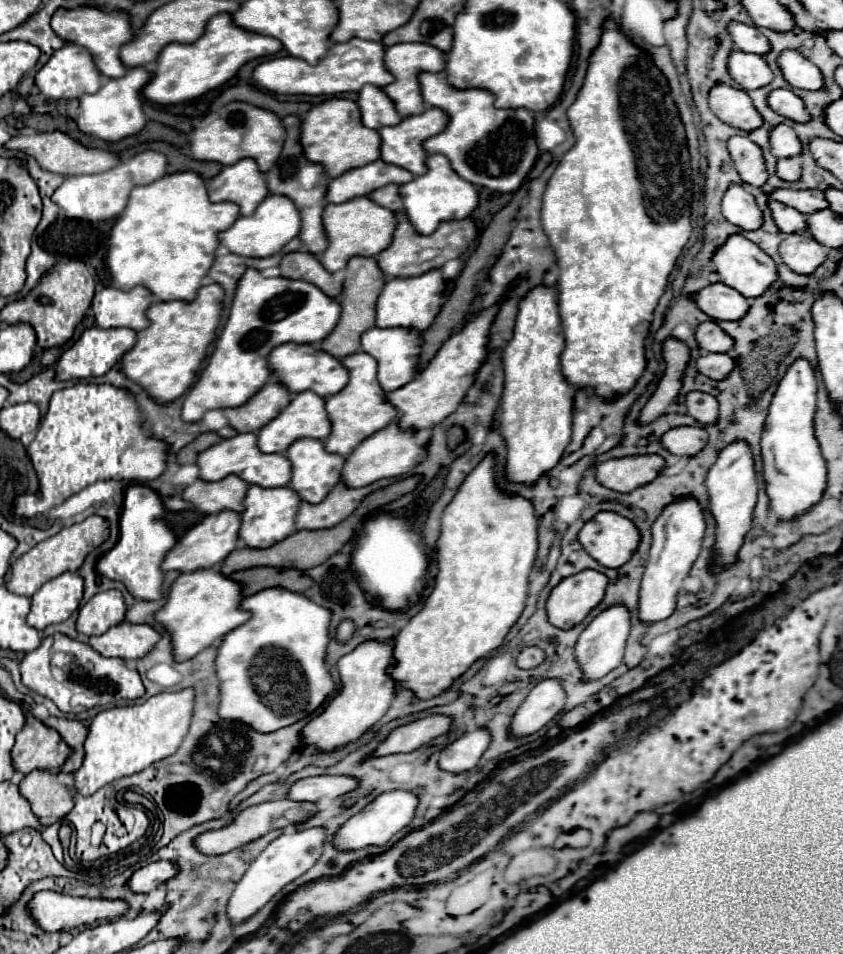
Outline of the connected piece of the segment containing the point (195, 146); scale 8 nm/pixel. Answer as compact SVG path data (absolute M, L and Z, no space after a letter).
M228 103L216 113L206 115L190 133L190 157L196 161L216 161L234 165L240 159L254 159L260 171L272 169L284 145L284 127L280 119L266 109L248 103Z

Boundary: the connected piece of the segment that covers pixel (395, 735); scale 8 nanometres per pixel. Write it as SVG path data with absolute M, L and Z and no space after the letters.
M428 715L424 719L416 719L412 723L392 729L388 737L378 743L372 755L382 757L382 755L392 755L392 753L410 753L430 743L434 737L446 733L448 729L450 729L450 719L444 715Z

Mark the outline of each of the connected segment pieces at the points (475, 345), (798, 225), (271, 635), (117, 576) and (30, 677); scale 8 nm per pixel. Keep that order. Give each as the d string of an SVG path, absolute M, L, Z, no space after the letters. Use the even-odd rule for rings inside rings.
M498 307L484 309L476 317L472 317L458 333L454 333L436 353L436 357L426 365L422 373L414 377L408 385L392 391L386 395L386 401L392 403L398 409L396 425L400 431L422 431L428 427L438 425L442 419L446 419L450 413L456 411L460 401L464 399L466 391L474 383L474 375L480 369L480 365L486 359L486 343L488 343L488 331L492 327L492 321L498 313Z
M768 201L768 207L772 211L772 219L776 223L776 227L782 233L796 233L796 231L804 231L804 215L784 203L778 201Z
M272 587L258 591L240 601L240 609L250 611L250 619L228 633L216 657L216 673L220 679L220 717L228 721L244 721L260 733L272 733L312 715L336 689L326 665L326 647L330 641L330 613L308 601L300 593Z
M128 485L126 491L124 491L124 505L122 505L122 513L120 513L120 537L118 537L118 543L108 553L104 553L98 559L96 567L94 567L98 575L104 575L104 577L114 579L114 581L122 581L126 585L126 589L130 591L130 595L136 597L136 599L156 601L156 599L162 597L164 571L160 569L160 561L164 561L168 549L172 549L172 545L176 543L176 537L166 527L162 515L164 515L164 505L162 505L162 501L160 501L156 491L152 491L146 485Z
M62 633L48 635L38 649L26 653L26 657L20 661L20 675L22 675L22 683L30 691L54 701L54 705L64 713L76 711L72 707L72 699L76 695L78 695L78 711L84 711L96 705L110 705L120 699L134 701L144 695L144 685L136 669L128 669L122 659L106 659L100 653L96 653L88 643L80 643ZM56 653L64 653L68 657L66 667L62 669L52 667L50 661Z

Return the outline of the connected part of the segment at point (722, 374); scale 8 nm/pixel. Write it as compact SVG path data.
M700 351L700 357L696 359L696 369L714 381L720 381L726 379L728 373L734 369L734 359L726 353Z

